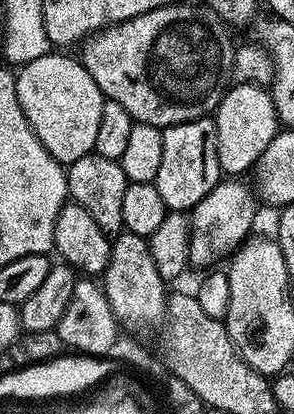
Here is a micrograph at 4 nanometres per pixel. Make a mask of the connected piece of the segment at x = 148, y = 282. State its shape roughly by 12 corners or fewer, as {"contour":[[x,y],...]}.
{"contour":[[123,231],[102,275],[121,327],[165,319],[149,241]]}

